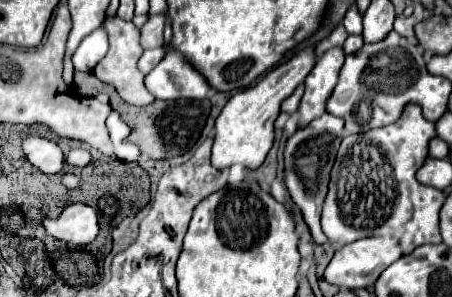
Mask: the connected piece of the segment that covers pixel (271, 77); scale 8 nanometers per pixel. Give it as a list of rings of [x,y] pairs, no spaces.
[[[307,46],[299,52],[295,52],[287,62],[277,64],[273,70],[269,70],[255,86],[235,94],[225,108],[221,110],[217,122],[215,122],[215,142],[211,150],[211,164],[217,168],[231,166],[231,164],[243,164],[247,168],[257,168],[263,164],[267,152],[273,146],[275,136],[275,120],[281,112],[281,102],[289,98],[299,84],[303,84],[305,76],[315,66],[317,54],[315,46]]]

